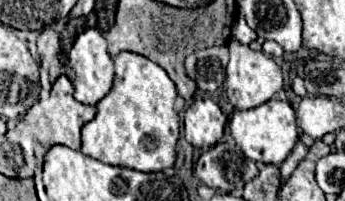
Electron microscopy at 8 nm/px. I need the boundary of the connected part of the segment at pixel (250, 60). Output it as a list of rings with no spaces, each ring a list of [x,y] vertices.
[[[230,40],[228,48],[230,48],[230,70],[226,70],[224,86],[226,86],[228,100],[236,110],[256,108],[272,100],[274,94],[282,90],[282,84],[284,84],[282,70],[270,56],[266,56],[264,52],[254,52],[250,46],[242,46],[234,40]]]

